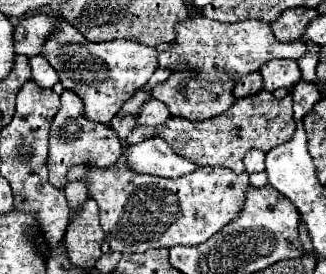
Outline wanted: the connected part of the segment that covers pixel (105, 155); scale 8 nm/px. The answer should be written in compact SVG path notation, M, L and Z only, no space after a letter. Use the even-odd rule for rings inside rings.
M65 90L61 94L61 108L53 118L51 136L49 136L47 166L49 166L51 186L55 186L57 190L65 190L65 186L67 186L65 176L73 166L83 164L83 166L107 168L107 166L115 164L115 160L119 158L119 152L121 152L121 140L117 140L117 134L113 132L113 128L97 124L97 122L89 122L83 116L83 102L79 100L79 96Z

